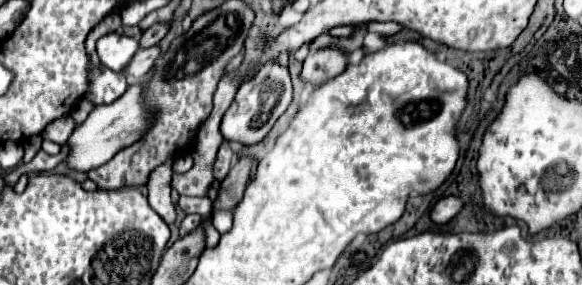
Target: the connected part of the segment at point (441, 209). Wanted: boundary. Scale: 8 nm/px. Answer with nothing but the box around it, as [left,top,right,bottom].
[430,197,462,225]

